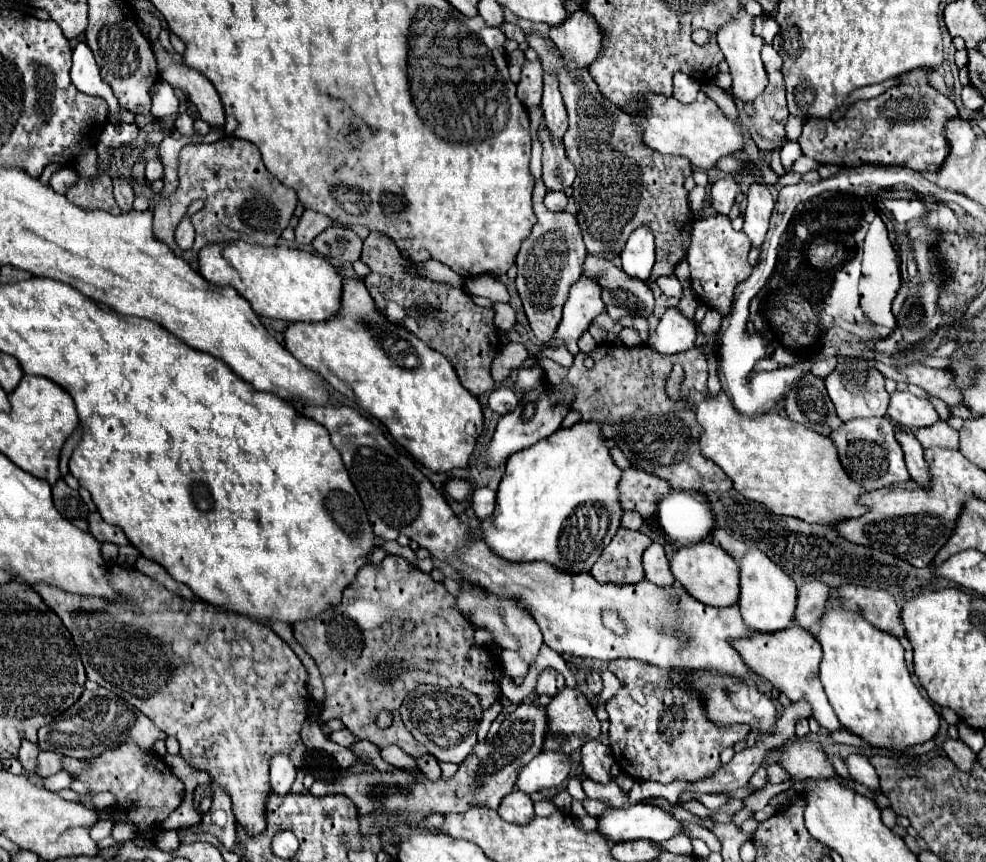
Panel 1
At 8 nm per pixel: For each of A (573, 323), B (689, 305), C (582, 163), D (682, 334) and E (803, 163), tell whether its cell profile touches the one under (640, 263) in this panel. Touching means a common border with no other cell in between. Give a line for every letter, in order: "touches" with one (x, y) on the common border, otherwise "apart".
A: apart
B: apart
C: touches (653, 243)
D: apart
E: apart

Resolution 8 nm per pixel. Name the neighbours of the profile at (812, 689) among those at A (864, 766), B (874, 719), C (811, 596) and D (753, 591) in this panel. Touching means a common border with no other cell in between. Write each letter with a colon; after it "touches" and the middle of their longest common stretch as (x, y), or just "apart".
A: apart
B: touches (821, 682)
C: touches (802, 627)
D: touches (773, 632)

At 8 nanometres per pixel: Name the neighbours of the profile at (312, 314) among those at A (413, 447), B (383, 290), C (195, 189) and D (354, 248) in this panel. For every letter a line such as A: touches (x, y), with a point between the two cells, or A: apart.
A: touches (327, 318)
B: apart
C: touches (233, 240)
D: touches (321, 255)

